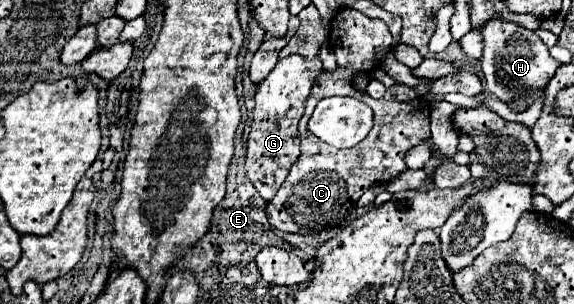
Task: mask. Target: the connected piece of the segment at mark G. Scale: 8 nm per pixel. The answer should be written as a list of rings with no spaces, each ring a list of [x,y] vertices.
[[[293,54],[289,58],[281,58],[275,70],[257,86],[253,124],[247,140],[245,172],[265,202],[269,202],[277,194],[277,190],[281,188],[281,184],[289,174],[289,168],[299,158],[301,140],[297,124],[305,112],[305,102],[321,68],[323,66],[319,58],[305,60],[303,56]]]

